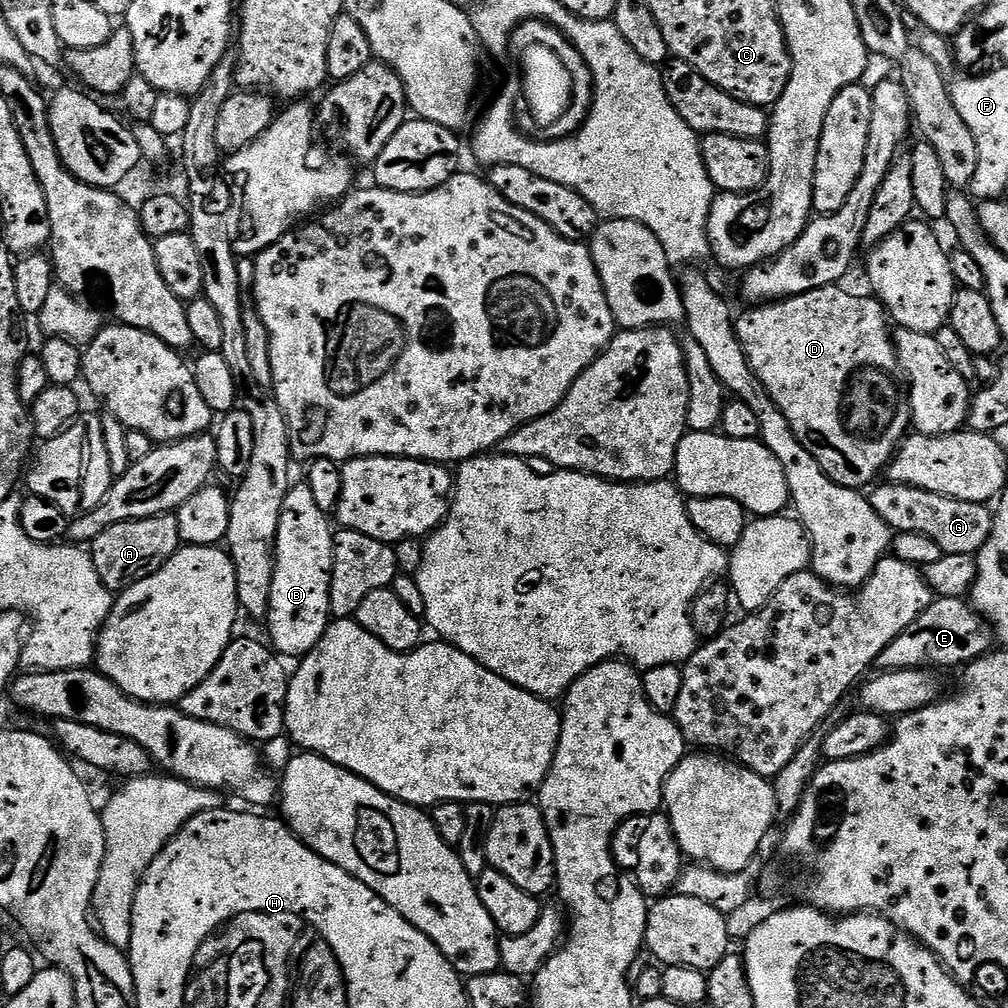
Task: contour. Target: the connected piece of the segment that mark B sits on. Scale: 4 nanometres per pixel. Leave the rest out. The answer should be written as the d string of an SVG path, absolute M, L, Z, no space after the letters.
M293 483L286 494L286 502L282 502L282 514L278 518L274 586L270 588L270 606L266 617L267 639L281 657L307 656L314 646L318 646L333 619L330 582L335 541L333 521L329 513L314 502L308 483Z

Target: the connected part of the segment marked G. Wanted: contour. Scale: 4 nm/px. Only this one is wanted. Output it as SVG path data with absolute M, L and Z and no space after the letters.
M891 482L873 487L870 499L874 510L888 523L889 528L897 533L909 532L912 536L925 536L930 543L937 544L939 551L944 554L975 556L992 533L994 512L988 504L962 502L958 498L946 498L930 490Z

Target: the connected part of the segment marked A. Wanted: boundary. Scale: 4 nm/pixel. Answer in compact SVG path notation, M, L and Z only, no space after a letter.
M165 514L118 522L102 530L102 534L92 540L90 555L94 570L98 570L98 578L102 578L109 592L119 594L134 586L134 582L142 582L142 578L157 572L181 544L178 518L175 514Z

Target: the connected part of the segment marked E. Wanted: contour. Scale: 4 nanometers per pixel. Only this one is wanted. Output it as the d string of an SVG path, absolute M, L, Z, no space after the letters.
M946 598L933 599L932 605L926 609L886 650L882 650L878 664L881 669L889 668L923 668L929 666L940 668L956 668L967 666L973 660L988 655L994 648L992 625L972 607L967 599Z

